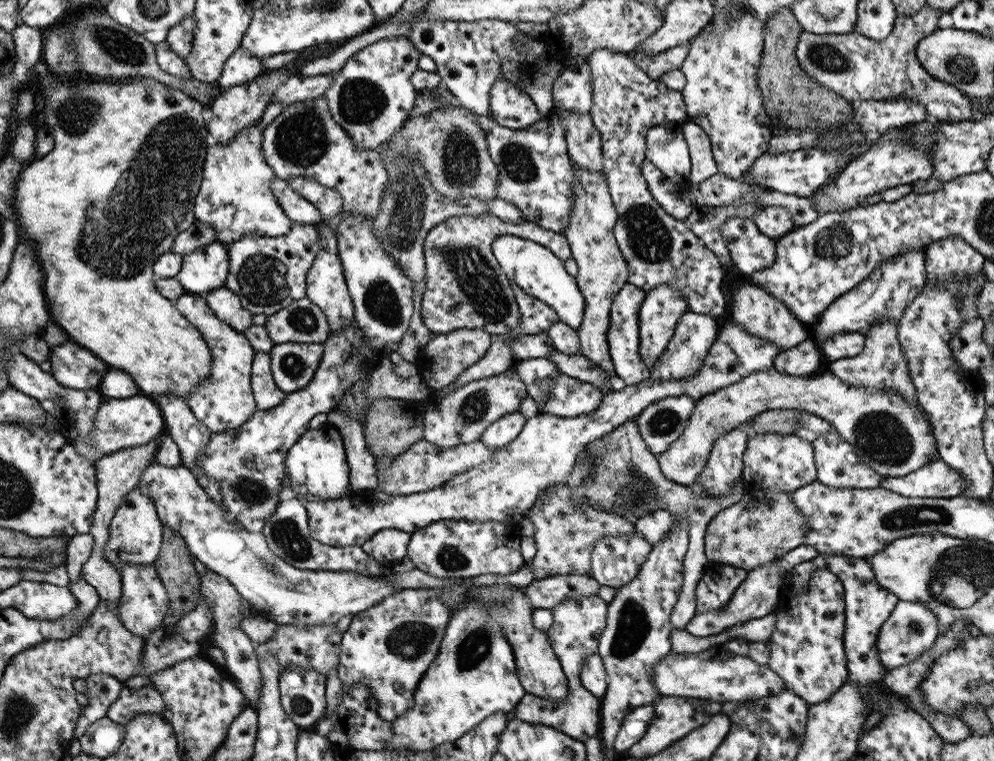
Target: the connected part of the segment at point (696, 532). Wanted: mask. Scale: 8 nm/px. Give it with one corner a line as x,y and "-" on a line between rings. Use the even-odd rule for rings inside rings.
636,416
605,435
605,442
607,445
599,445
598,441
588,443
577,456
565,482
570,489
571,500
575,506
588,504
597,511
612,511
612,514
633,521
648,511
654,513
658,510
666,510
672,516
682,515
687,520
689,543
683,560
683,585
670,617
675,628
684,629
696,615
696,585
702,578
705,564
708,562
704,540
708,523
718,512
734,506
744,496
742,479
731,492
717,498
702,496
702,493
695,491
692,486
669,481
660,470
657,455
646,448
636,426

